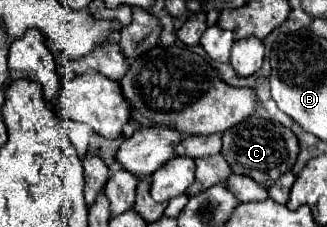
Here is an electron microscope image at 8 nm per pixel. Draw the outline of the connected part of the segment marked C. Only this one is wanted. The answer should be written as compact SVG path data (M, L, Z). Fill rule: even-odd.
M250 116L244 122L240 122L238 126L222 132L222 156L228 160L234 174L250 176L260 186L266 186L266 188L272 186L270 198L276 200L278 204L288 202L290 188L296 180L296 176L288 170L292 170L296 156L298 156L298 140L290 128L286 128L282 124L274 124L270 120L264 120L260 116Z

